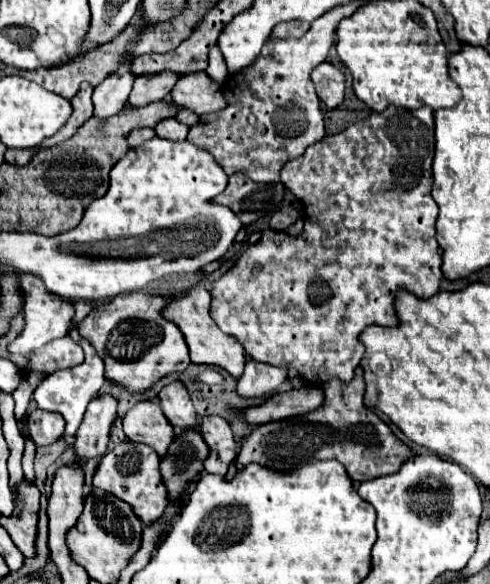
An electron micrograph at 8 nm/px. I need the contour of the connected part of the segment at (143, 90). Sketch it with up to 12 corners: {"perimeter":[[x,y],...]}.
{"perimeter":[[181,73],[139,75],[129,103],[143,107],[165,99]]}

